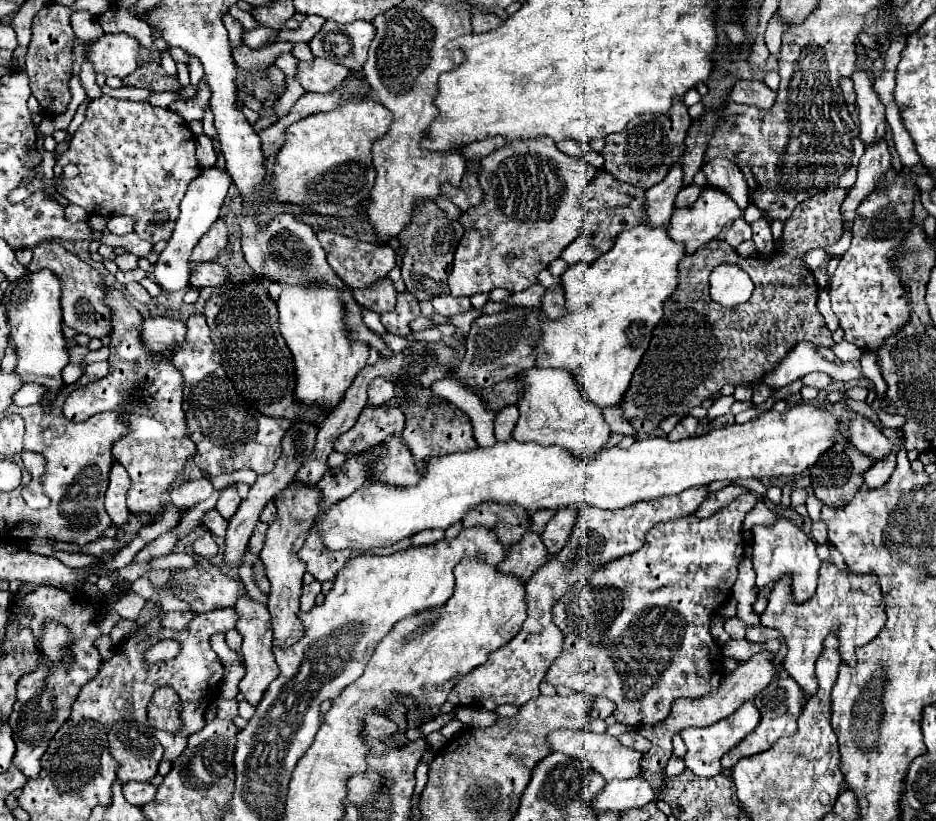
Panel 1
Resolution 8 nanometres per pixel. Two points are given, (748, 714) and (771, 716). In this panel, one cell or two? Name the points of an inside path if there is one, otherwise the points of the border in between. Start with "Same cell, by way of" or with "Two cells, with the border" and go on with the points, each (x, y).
Two cells, with the border (721, 762), (722, 756), (726, 755), (726, 752), (737, 746), (760, 724), (761, 714), (753, 701)

